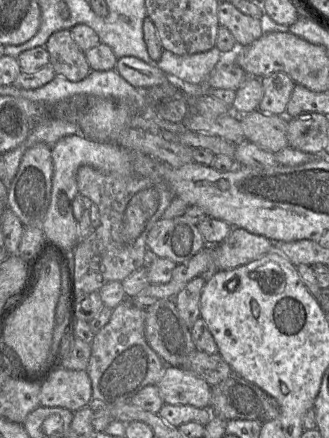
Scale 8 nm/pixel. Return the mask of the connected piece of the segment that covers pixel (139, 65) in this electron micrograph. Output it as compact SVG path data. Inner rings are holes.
M133 56L117 59L115 70L122 78L137 89L158 86L171 79L157 66L146 64Z

